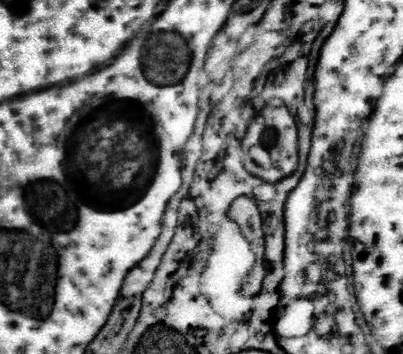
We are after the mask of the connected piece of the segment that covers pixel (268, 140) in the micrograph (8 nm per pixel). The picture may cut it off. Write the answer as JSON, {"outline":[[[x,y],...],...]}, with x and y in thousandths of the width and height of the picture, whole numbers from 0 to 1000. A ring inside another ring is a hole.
{"outline":[[[655,302],[620,347],[610,387],[600,398],[600,427],[605,427],[605,472],[615,489],[665,511],[665,517],[690,517],[695,506],[715,500],[730,489],[734,466],[739,466],[739,364],[734,364],[734,342],[720,325],[720,314],[710,302]],[[625,410],[650,410],[655,421],[665,421],[670,444],[675,444],[675,472],[670,477],[650,477],[645,466],[635,466],[620,438],[615,421]]]}

